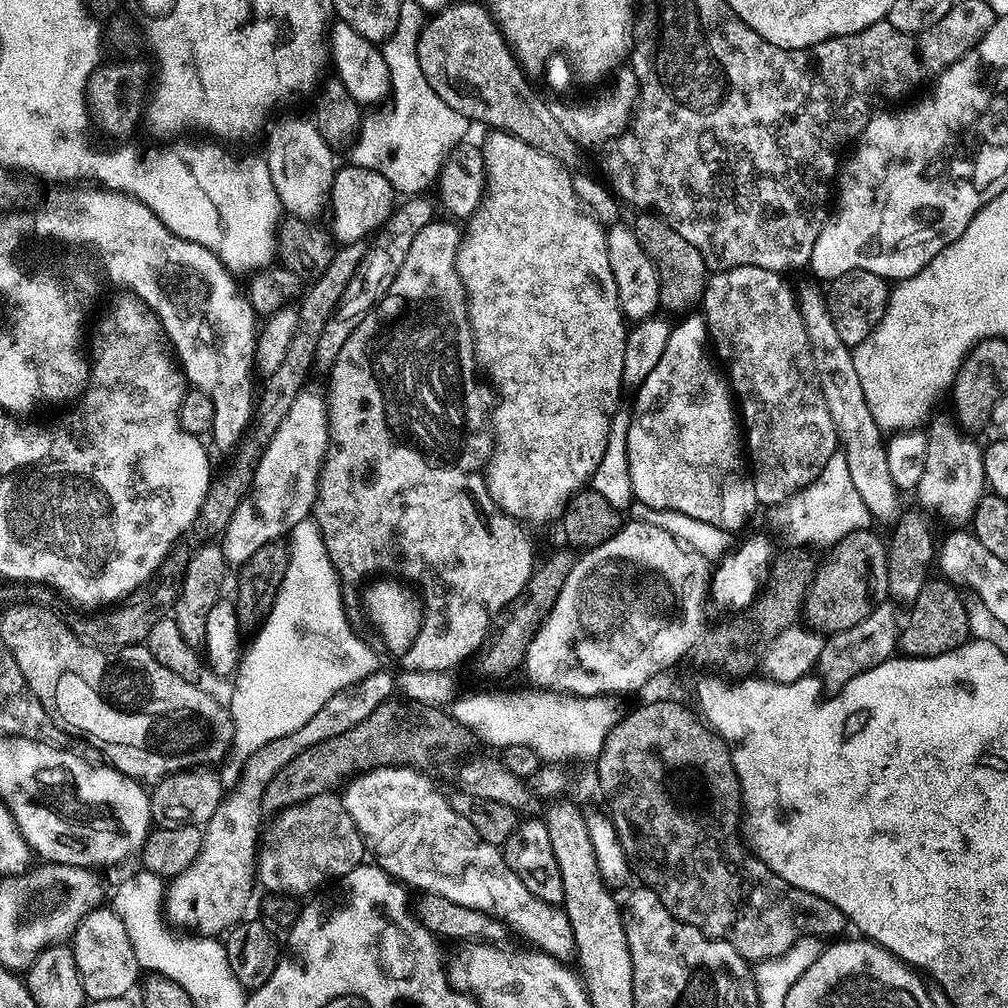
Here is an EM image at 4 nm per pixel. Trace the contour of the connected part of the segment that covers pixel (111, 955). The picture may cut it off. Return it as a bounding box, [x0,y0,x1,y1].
[70,906,142,1001]

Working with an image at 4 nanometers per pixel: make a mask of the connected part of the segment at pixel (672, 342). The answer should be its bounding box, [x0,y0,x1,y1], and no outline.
[627,314,758,534]

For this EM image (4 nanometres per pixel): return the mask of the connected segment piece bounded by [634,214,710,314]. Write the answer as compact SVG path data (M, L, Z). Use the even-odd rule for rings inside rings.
M659 214L640 216L634 223L634 231L640 237L640 245L656 271L658 286L660 287L660 308L668 312L688 314L692 308L704 299L704 287L708 284L710 275L702 254L678 230L674 230Z

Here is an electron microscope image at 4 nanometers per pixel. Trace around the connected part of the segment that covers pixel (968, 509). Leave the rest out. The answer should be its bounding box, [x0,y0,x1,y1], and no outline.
[914,415,986,526]

